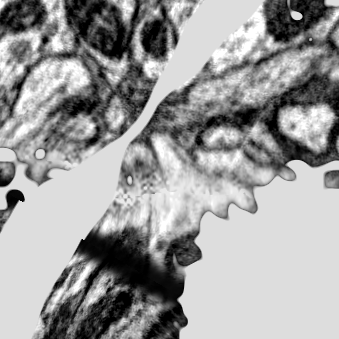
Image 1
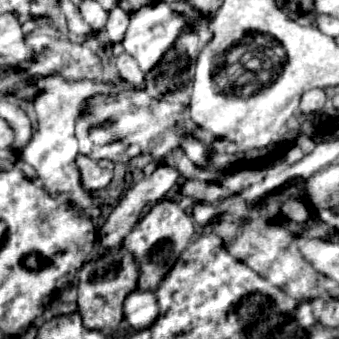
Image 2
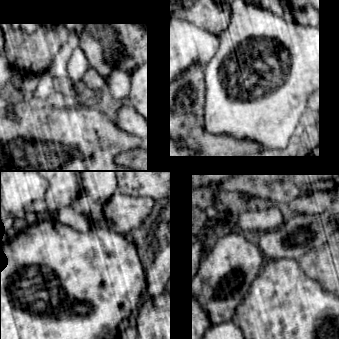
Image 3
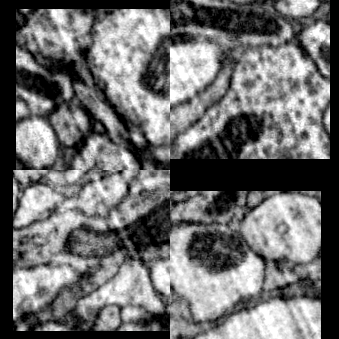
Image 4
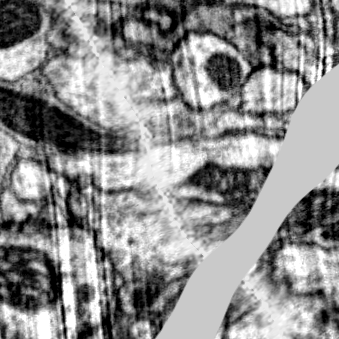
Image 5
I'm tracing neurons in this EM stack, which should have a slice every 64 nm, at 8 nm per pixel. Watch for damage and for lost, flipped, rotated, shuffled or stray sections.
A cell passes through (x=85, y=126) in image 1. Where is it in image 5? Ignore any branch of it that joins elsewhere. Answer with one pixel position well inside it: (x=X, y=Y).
(x=79, y=205)

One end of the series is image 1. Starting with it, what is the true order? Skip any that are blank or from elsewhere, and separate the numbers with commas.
1, 2, 3, 4, 5

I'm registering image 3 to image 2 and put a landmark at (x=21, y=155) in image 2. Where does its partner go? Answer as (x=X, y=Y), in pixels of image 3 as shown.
(x=63, y=204)

